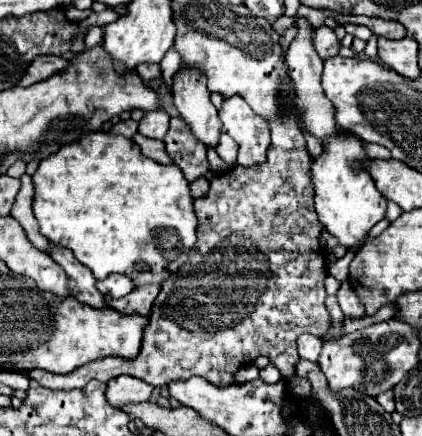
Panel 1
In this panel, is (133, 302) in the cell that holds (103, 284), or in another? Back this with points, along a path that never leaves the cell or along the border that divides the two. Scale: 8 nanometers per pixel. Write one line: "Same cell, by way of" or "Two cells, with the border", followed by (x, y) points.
Two cells, with the border (107, 296), (112, 297), (112, 299), (121, 299), (122, 297), (124, 297), (124, 295), (128, 295), (128, 293), (131, 293), (135, 289), (135, 287)

